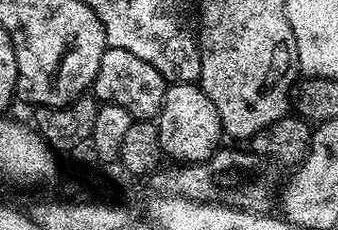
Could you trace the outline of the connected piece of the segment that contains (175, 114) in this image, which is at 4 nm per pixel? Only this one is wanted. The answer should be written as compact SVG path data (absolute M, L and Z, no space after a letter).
M172 83L169 86L160 107L158 126L165 156L169 160L177 159L180 165L204 163L221 146L222 130L218 111L196 83Z

